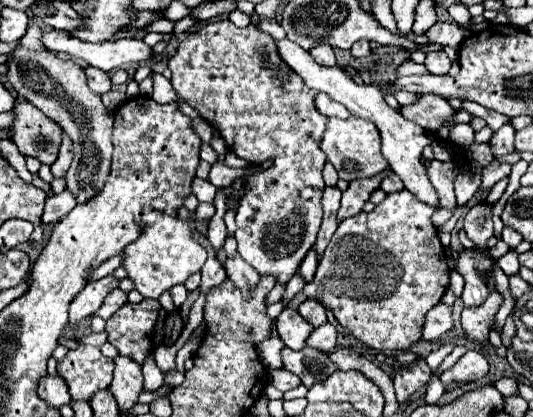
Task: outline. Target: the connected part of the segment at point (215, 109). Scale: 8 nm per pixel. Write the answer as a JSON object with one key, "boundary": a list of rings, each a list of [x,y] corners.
{"boundary":[[[229,20],[207,22],[197,32],[187,34],[177,52],[169,58],[169,70],[173,74],[171,84],[179,98],[183,98],[199,112],[203,120],[217,128],[219,136],[233,154],[247,160],[251,166],[261,166],[271,160],[265,174],[257,174],[257,182],[245,182],[245,194],[243,200],[239,200],[235,216],[235,240],[239,244],[241,258],[249,266],[253,266],[261,276],[275,276],[277,284],[287,284],[293,278],[299,260],[303,260],[303,256],[315,244],[323,220],[321,196],[325,182],[321,172],[325,154],[319,148],[319,140],[323,136],[327,116],[323,116],[315,106],[317,92],[307,88],[301,76],[287,68],[277,52],[275,40],[269,34],[261,32],[259,26],[253,24],[237,28]]]}

